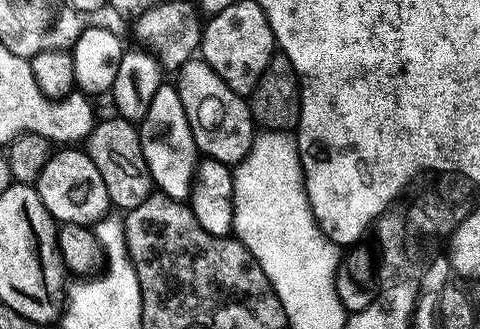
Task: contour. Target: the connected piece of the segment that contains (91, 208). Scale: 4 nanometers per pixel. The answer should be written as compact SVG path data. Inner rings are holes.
M67 146L59 150L63 152L56 151L51 155L37 181L39 197L57 222L95 226L108 215L111 198L97 166L93 166L86 151L79 149L78 152L75 148L78 147Z

